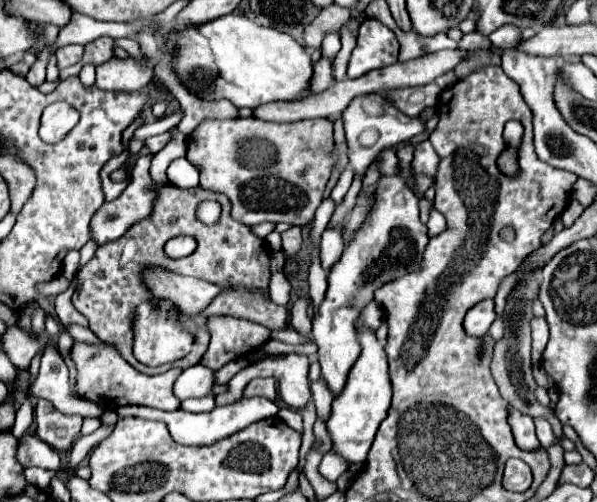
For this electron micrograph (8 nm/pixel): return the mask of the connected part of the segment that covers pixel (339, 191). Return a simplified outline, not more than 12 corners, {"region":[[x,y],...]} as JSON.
{"region":[[354,172],[341,173],[330,197],[336,205],[343,201]]}

